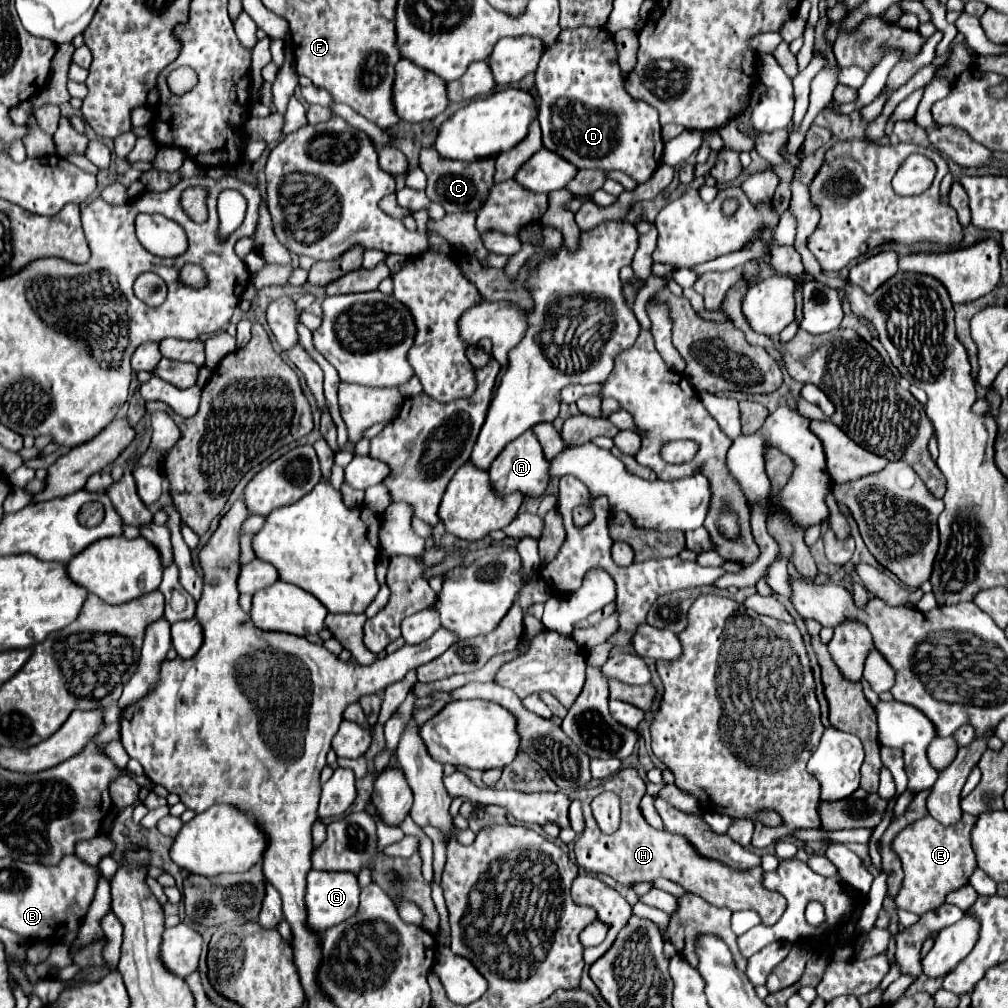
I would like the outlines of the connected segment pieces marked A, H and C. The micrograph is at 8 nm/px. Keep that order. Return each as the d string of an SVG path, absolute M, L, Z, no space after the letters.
M528 429L526 433L522 433L518 439L510 441L502 453L492 461L490 469L490 481L492 487L496 489L498 495L508 495L514 491L520 491L524 495L532 495L538 497L540 493L544 493L548 479L550 479L550 463L546 461L544 453L542 453L542 445L538 443L538 437L532 429Z
M620 769L616 777L608 779L600 789L580 789L570 793L570 799L578 797L584 803L590 801L598 791L608 789L614 791L620 797L620 809L622 809L622 823L620 829L612 835L604 834L598 827L590 806L582 808L585 817L585 829L576 840L574 855L576 863L592 873L606 873L614 877L616 881L624 885L632 885L634 881L652 881L656 877L666 877L674 883L680 883L686 891L696 893L704 899L708 899L716 907L728 907L732 911L740 909L752 909L762 917L764 925L774 925L784 909L786 901L780 893L764 889L762 885L762 867L754 867L748 873L732 871L726 865L720 865L716 861L708 861L700 857L684 837L676 837L664 831L652 829L646 819L640 813L640 799L646 791L646 785L636 769Z
M432 147L424 149L420 153L420 169L428 177L428 187L426 195L428 199L440 203L446 213L456 213L456 211L480 211L488 199L488 191L494 187L494 159L486 157L480 161L444 161L436 157L436 151Z

